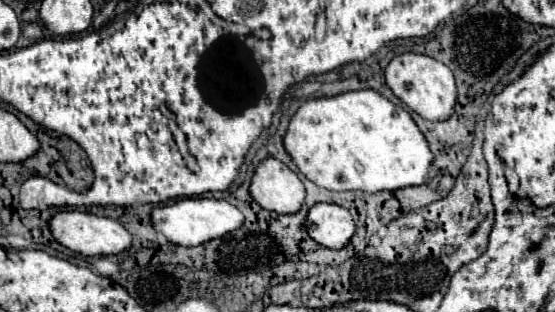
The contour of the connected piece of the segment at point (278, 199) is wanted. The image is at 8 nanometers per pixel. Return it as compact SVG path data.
M262 160L250 182L252 200L264 210L278 214L294 214L304 202L306 190L300 178L280 160Z

